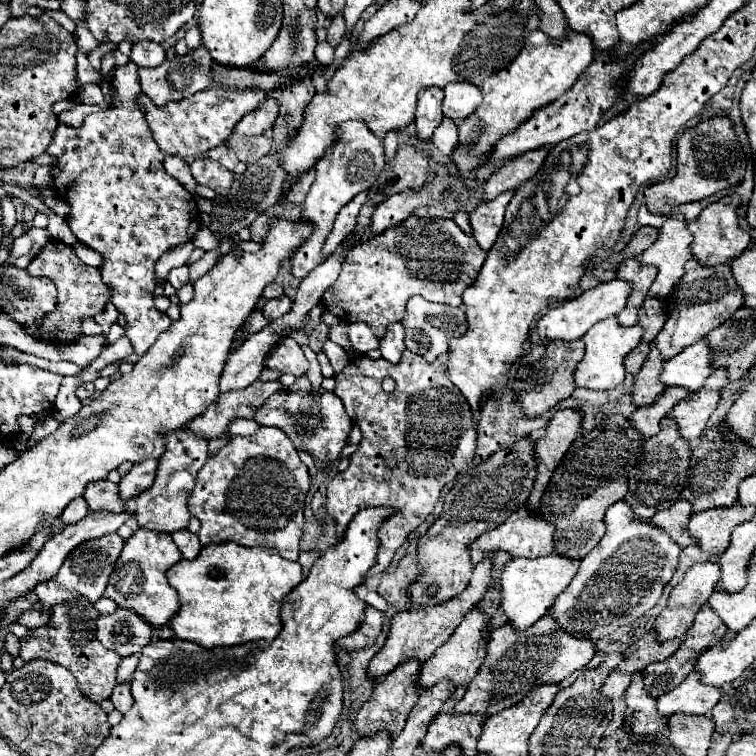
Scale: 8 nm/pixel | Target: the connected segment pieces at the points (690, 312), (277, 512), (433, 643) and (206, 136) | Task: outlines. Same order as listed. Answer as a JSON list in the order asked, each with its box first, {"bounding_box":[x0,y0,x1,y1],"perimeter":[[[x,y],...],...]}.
[{"bounding_box":[653,258,743,360],"perimeter":[[[691,258],[685,264],[685,276],[681,278],[681,284],[673,292],[681,292],[681,304],[667,312],[665,326],[661,334],[657,334],[657,338],[653,340],[653,346],[661,352],[663,360],[677,356],[683,348],[701,340],[709,330],[721,326],[725,320],[733,316],[737,308],[743,306],[743,292],[741,288],[737,288],[737,282],[729,272],[729,264],[705,268]]]},{"bounding_box":[189,426,311,560],"perimeter":[[[259,426],[253,436],[231,436],[231,440],[209,456],[197,474],[197,484],[189,496],[189,512],[199,518],[199,540],[203,546],[219,542],[235,542],[241,546],[275,548],[287,560],[297,560],[303,530],[303,504],[311,486],[309,468],[297,456],[289,436],[275,426]]]},{"bounding_box":[367,554,491,680],"perimeter":[[[485,554],[483,562],[479,562],[473,568],[473,576],[471,582],[467,584],[467,588],[455,596],[453,600],[445,602],[445,604],[437,604],[437,606],[429,606],[429,608],[419,608],[419,610],[403,610],[397,612],[391,618],[391,626],[389,626],[389,634],[387,640],[383,644],[383,648],[373,656],[373,660],[369,662],[367,668],[367,678],[369,680],[379,680],[383,676],[387,676],[393,668],[397,668],[403,662],[409,660],[427,660],[429,656],[433,656],[433,652],[445,642],[449,640],[449,636],[455,632],[455,628],[461,624],[461,620],[469,614],[469,610],[483,600],[487,588],[491,582],[491,554]]]},{"bounding_box":[137,84,291,158],"perimeter":[[[213,84],[211,88],[205,88],[181,102],[169,102],[165,106],[155,106],[149,100],[149,96],[141,92],[141,94],[137,94],[137,104],[139,104],[139,108],[145,110],[147,124],[153,132],[155,142],[163,150],[163,154],[185,158],[185,156],[203,154],[203,152],[223,144],[245,114],[257,110],[273,94],[283,94],[283,90],[287,86],[291,86],[291,84],[277,86],[275,90],[257,90],[257,88],[223,90],[223,86]]]}]

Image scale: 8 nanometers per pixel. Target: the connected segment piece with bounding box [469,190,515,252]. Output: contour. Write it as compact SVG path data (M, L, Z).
M515 190L503 192L497 198L489 200L489 202L481 202L471 214L469 214L469 222L471 222L471 234L477 240L477 244L481 246L481 250L489 250L491 244L497 240L497 234L503 226L503 214L507 204L511 202L511 198L515 196Z

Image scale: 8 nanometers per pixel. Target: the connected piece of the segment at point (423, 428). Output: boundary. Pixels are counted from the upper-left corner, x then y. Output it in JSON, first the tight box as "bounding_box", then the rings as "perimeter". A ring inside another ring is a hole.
{"bounding_box":[325,350,477,591],"perimeter":[[[405,350],[401,354],[399,364],[391,364],[385,358],[369,358],[357,356],[351,360],[341,372],[335,374],[335,394],[345,404],[345,410],[353,424],[361,428],[361,442],[357,446],[357,452],[349,456],[349,466],[345,472],[337,474],[329,486],[327,486],[327,500],[325,510],[335,520],[337,528],[337,542],[343,538],[351,518],[367,508],[367,506],[389,506],[395,508],[395,512],[379,526],[379,552],[377,552],[377,564],[369,570],[365,579],[365,585],[371,591],[376,591],[380,584],[381,573],[389,566],[395,550],[405,542],[405,538],[427,520],[431,510],[435,508],[441,490],[455,480],[455,476],[465,470],[473,458],[475,458],[475,444],[477,444],[477,422],[471,412],[469,402],[461,392],[451,384],[449,372],[447,372],[447,356],[439,356],[435,362],[427,362],[423,356],[413,354],[411,350]],[[391,376],[397,382],[397,388],[393,394],[385,394],[381,388],[383,378]]]}

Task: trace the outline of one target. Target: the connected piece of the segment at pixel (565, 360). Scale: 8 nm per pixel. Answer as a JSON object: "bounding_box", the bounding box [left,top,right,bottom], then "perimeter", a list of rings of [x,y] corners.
{"bounding_box":[511,340,585,418],"perimeter":[[[557,340],[557,342],[549,342],[545,346],[545,352],[543,352],[541,360],[517,368],[511,388],[515,392],[515,400],[521,406],[523,418],[541,416],[547,410],[551,410],[555,404],[559,404],[561,400],[565,400],[565,398],[569,398],[573,394],[573,390],[575,390],[573,368],[577,366],[581,356],[585,354],[583,348],[585,348],[583,340],[573,340],[573,342]]]}

